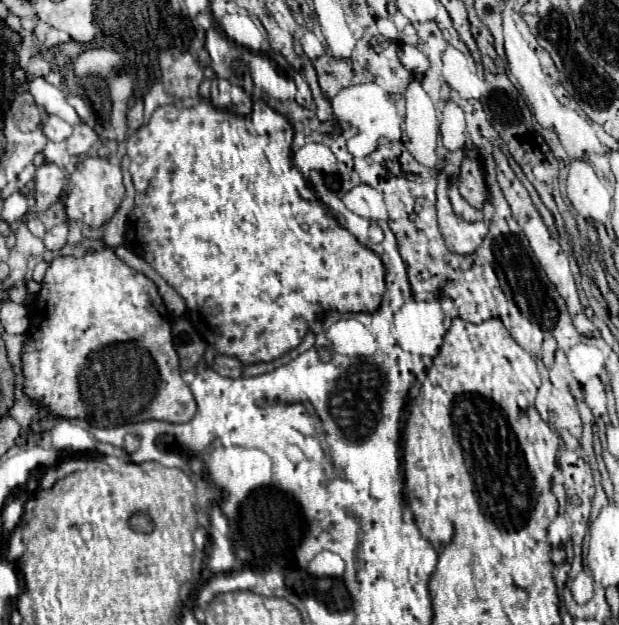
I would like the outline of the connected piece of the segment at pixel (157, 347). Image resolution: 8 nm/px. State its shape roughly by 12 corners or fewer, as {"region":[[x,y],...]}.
{"region":[[112,247],[56,257],[24,393],[52,417],[186,423],[156,285]]}

